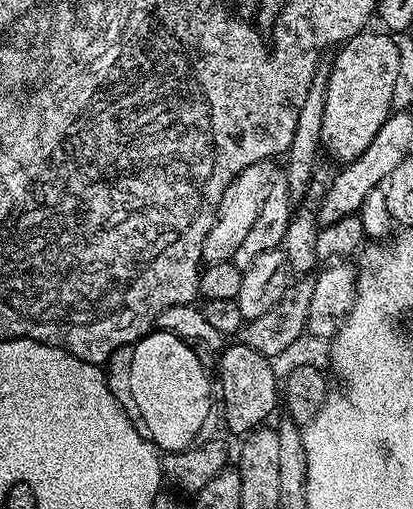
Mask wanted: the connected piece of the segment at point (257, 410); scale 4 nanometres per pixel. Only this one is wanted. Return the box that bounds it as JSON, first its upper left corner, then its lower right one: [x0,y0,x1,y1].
[219,342,279,434]

